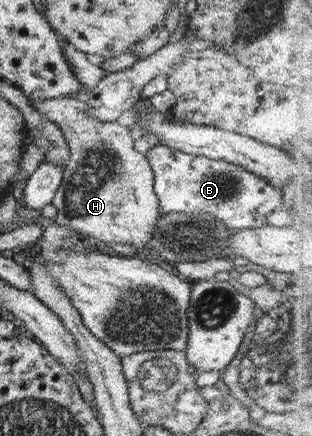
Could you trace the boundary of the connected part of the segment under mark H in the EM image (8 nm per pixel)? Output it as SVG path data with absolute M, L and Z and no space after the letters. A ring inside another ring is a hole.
M82 96L29 103L41 117L61 129L69 147L69 160L51 201L57 210L51 222L86 233L96 241L135 246L144 255L146 241L153 234L155 221L161 213L152 190L152 169L147 158L133 149L135 137L131 130L116 121L91 119L83 113Z

